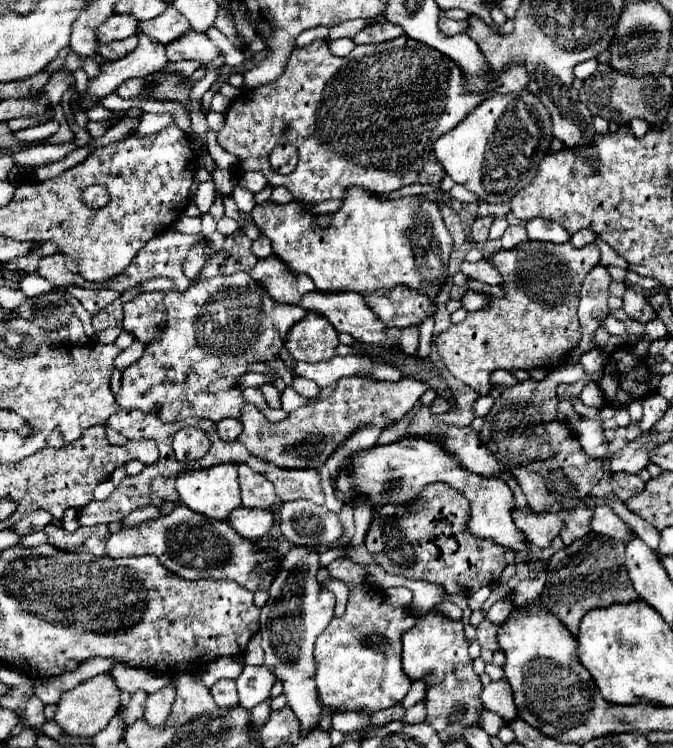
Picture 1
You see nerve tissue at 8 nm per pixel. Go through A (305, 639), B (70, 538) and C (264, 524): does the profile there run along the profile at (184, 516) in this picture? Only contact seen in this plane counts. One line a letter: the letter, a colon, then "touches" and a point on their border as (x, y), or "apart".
A: touches (278, 572)
B: touches (106, 543)
C: touches (239, 532)

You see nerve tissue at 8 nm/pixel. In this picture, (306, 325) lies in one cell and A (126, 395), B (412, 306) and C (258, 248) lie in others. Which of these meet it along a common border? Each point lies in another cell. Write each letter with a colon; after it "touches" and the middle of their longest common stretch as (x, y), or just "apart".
A: touches (292, 327)
B: apart
C: apart

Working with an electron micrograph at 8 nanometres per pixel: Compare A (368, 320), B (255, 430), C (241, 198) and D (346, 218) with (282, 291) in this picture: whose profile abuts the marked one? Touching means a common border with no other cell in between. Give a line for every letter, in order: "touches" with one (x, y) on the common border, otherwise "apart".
A: touches (304, 295)
B: apart
C: apart
D: touches (288, 269)

